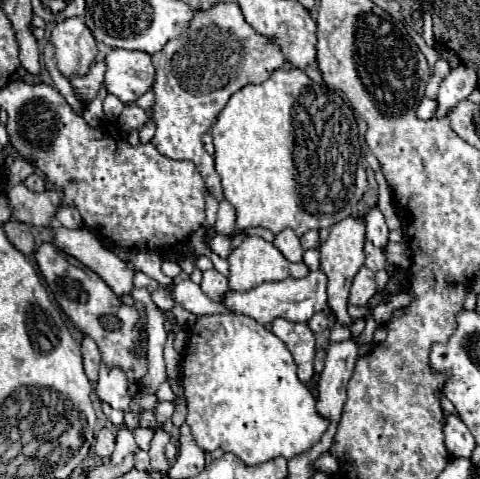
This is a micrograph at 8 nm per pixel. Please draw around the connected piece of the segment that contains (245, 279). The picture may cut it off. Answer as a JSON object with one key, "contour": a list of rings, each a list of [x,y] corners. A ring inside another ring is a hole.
{"contour":[[[246,237],[238,249],[234,249],[228,257],[230,265],[230,275],[228,275],[228,287],[232,291],[250,291],[260,283],[266,281],[282,281],[288,277],[306,277],[310,269],[306,267],[304,261],[292,263],[288,261],[272,243],[264,241],[262,237]]]}

